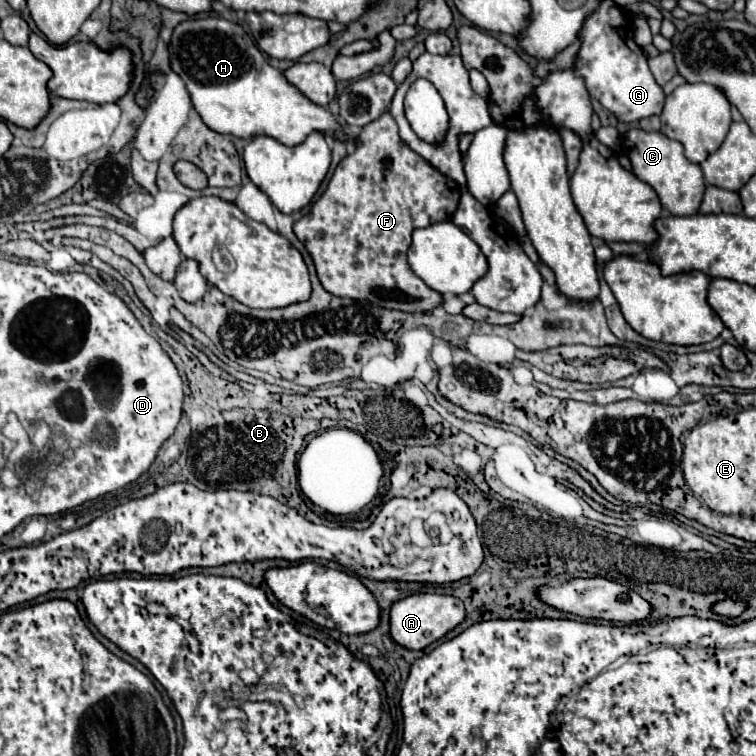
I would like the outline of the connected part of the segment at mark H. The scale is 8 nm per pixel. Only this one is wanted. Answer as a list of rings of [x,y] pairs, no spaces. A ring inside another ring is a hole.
[[[216,17],[188,19],[174,29],[172,47],[172,69],[184,79],[192,105],[202,121],[216,133],[244,139],[266,135],[290,147],[304,143],[304,139],[314,131],[344,143],[352,139],[330,107],[312,103],[300,89],[292,87],[278,69],[266,63],[240,25]],[[220,29],[224,29],[222,37]]]

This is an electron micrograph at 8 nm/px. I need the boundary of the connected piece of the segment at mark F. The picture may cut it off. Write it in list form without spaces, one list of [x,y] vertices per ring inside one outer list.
[[[386,111],[376,123],[368,123],[356,139],[356,149],[336,167],[326,191],[312,205],[310,213],[294,223],[294,233],[310,251],[318,277],[326,291],[336,297],[364,299],[388,309],[408,313],[426,313],[442,303],[442,295],[430,289],[408,265],[406,251],[412,243],[412,231],[432,223],[450,221],[460,201],[456,181],[436,171],[428,161],[416,155],[398,135],[396,121]]]

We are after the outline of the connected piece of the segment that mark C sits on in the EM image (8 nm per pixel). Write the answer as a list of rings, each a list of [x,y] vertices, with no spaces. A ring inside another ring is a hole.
[[[632,129],[624,135],[624,145],[628,149],[628,157],[632,161],[634,175],[654,187],[664,209],[668,209],[672,215],[696,215],[698,213],[702,205],[704,189],[706,189],[704,173],[700,165],[684,157],[680,143],[668,139],[666,135],[658,131]]]

